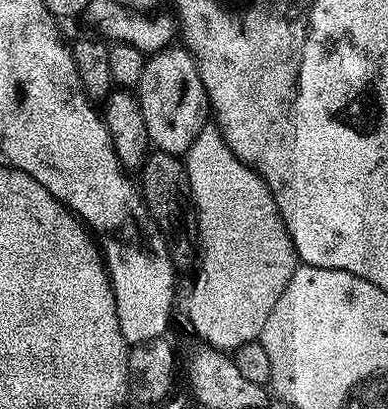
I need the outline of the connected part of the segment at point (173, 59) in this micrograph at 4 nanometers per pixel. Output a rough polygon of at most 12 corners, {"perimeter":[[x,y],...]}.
{"perimeter":[[184,47],[145,62],[135,93],[160,152],[184,155],[210,120]]}

